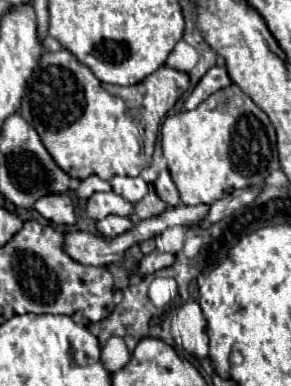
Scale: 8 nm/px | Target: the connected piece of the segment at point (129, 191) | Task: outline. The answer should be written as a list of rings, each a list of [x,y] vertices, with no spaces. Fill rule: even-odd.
[[[113,176],[113,178],[109,180],[109,184],[111,184],[111,188],[113,188],[115,194],[123,196],[123,198],[125,198],[127,202],[131,202],[131,204],[137,204],[137,202],[147,194],[147,190],[149,190],[147,182],[145,182],[141,176],[137,176],[137,178]]]

